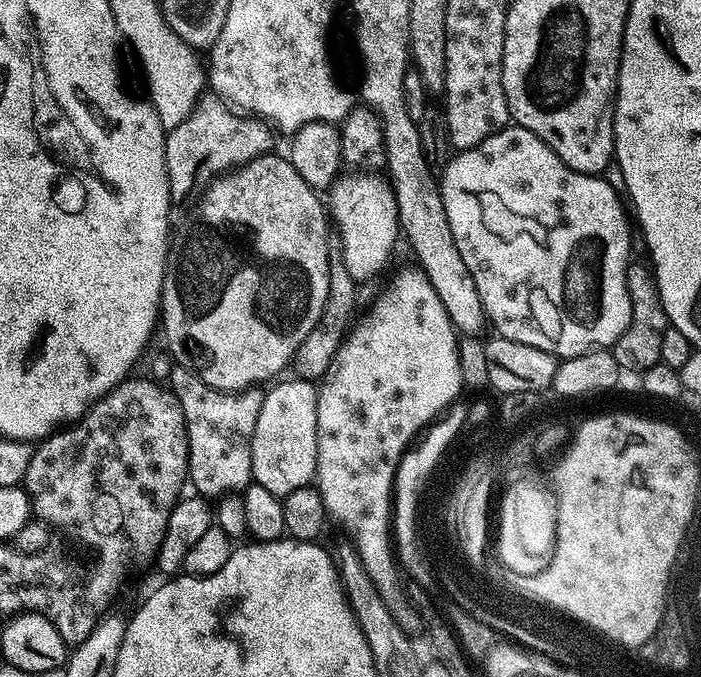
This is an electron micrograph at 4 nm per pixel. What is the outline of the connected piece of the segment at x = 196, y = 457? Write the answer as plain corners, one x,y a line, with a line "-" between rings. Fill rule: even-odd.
173,367
170,372
170,390
182,406
182,414
188,431
188,480
197,493
205,498
219,498
227,494
236,494
253,483
252,478
252,439
254,425
258,423
258,410
262,410
265,389
253,386
243,392
220,392
206,386
187,368

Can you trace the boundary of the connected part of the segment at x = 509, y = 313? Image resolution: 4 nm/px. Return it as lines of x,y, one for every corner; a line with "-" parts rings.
509,126
501,132
495,132
478,146
457,151
448,163
443,165
438,181
454,242
462,256
462,262
466,262
466,270
470,270
474,278
474,286
478,286
487,323
491,327
493,324
500,331
497,332
499,339
522,342
522,346
534,346
557,358
567,358
611,349
616,340
622,338
626,326
630,326
630,294
626,286
626,270
633,255
634,232
633,229
628,229
625,205
621,204
612,187
604,179
596,174
576,172
573,168
567,168
562,158
558,158
558,154
554,154
552,147
542,138
538,138
538,134
519,126

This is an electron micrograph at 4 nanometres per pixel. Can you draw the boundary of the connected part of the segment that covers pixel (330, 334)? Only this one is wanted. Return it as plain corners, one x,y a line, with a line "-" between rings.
329,239
328,265
330,266
330,290
326,298
326,306
322,310
322,314
318,318
314,330
310,330
310,334
306,334
306,338
302,338
302,346
298,346
298,350
292,356
290,365
291,371
296,371
293,373
299,379
311,380
313,382
319,381
326,374
326,370
330,366
334,354
340,348
340,343
342,343
344,337
350,331
350,325
354,320
352,311
356,308
358,281
350,278
350,270
346,270
344,251
339,239

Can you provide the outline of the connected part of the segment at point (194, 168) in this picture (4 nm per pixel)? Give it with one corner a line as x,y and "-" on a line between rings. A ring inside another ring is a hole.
201,99
186,122
167,129
164,137
164,161
173,197
188,196
191,192
199,193
217,176
273,151
273,129
265,121
233,110
223,99
208,99

